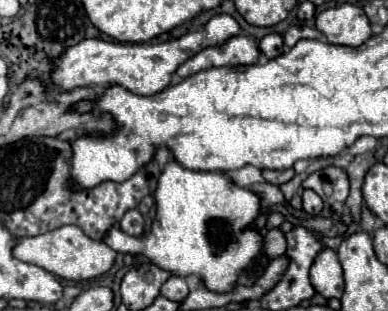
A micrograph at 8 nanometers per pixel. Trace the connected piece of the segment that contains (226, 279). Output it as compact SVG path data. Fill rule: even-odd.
M169 161L155 189L157 217L147 235L133 237L112 227L103 239L111 249L122 254L141 254L173 275L201 277L209 291L231 291L245 267L261 255L263 239L257 231L245 229L259 213L259 197L237 187L225 173L199 173Z

